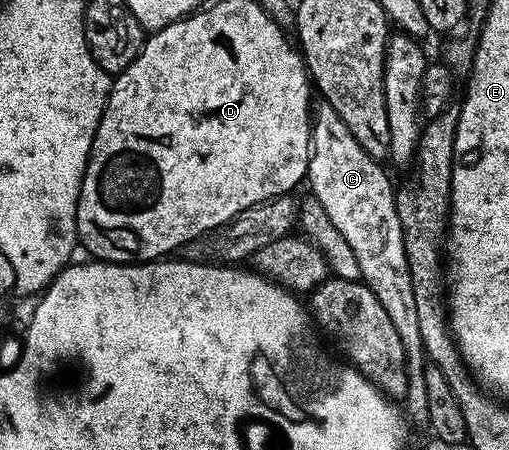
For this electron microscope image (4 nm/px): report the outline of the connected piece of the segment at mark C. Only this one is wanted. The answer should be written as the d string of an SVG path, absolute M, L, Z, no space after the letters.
M322 100L313 107L312 125L310 127L310 163L306 169L308 175L309 193L328 212L328 220L336 224L340 236L348 240L352 252L356 252L356 264L360 264L362 273L361 281L384 304L384 312L392 319L392 325L400 337L400 344L404 349L404 372L407 373L408 390L402 399L405 415L413 426L427 427L430 423L428 416L428 394L425 387L424 372L428 365L428 359L423 348L423 340L420 337L420 323L416 321L416 296L412 292L412 272L408 272L408 256L404 252L404 236L400 228L400 216L396 212L396 200L394 192L395 183L390 183L386 175L383 163L379 159L368 156L360 144L356 144L356 136L348 132L348 124L340 120L336 108Z

